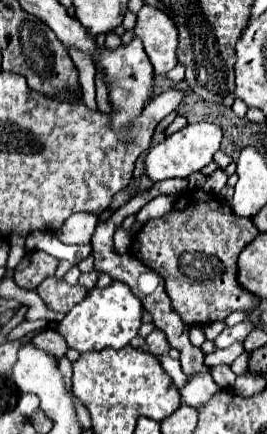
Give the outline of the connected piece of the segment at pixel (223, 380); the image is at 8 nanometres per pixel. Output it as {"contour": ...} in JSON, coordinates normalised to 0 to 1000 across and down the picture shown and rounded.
{"contour":[[[816,841],[816,846],[794,846],[787,850],[787,864],[794,873],[831,892],[831,896],[861,896],[876,887],[876,873],[884,864],[869,859],[869,850],[854,841]]]}

